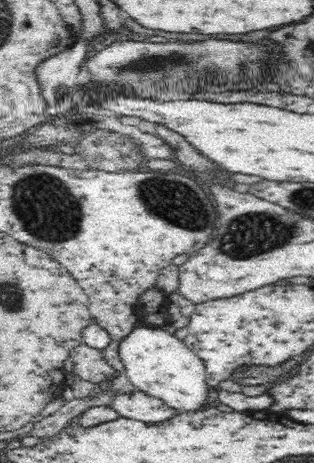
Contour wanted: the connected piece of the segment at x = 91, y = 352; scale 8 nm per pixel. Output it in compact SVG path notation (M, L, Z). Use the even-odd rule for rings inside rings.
M84 342L72 349L69 359L74 363L72 371L75 375L93 383L108 383L116 372L105 360L100 349L90 347Z

